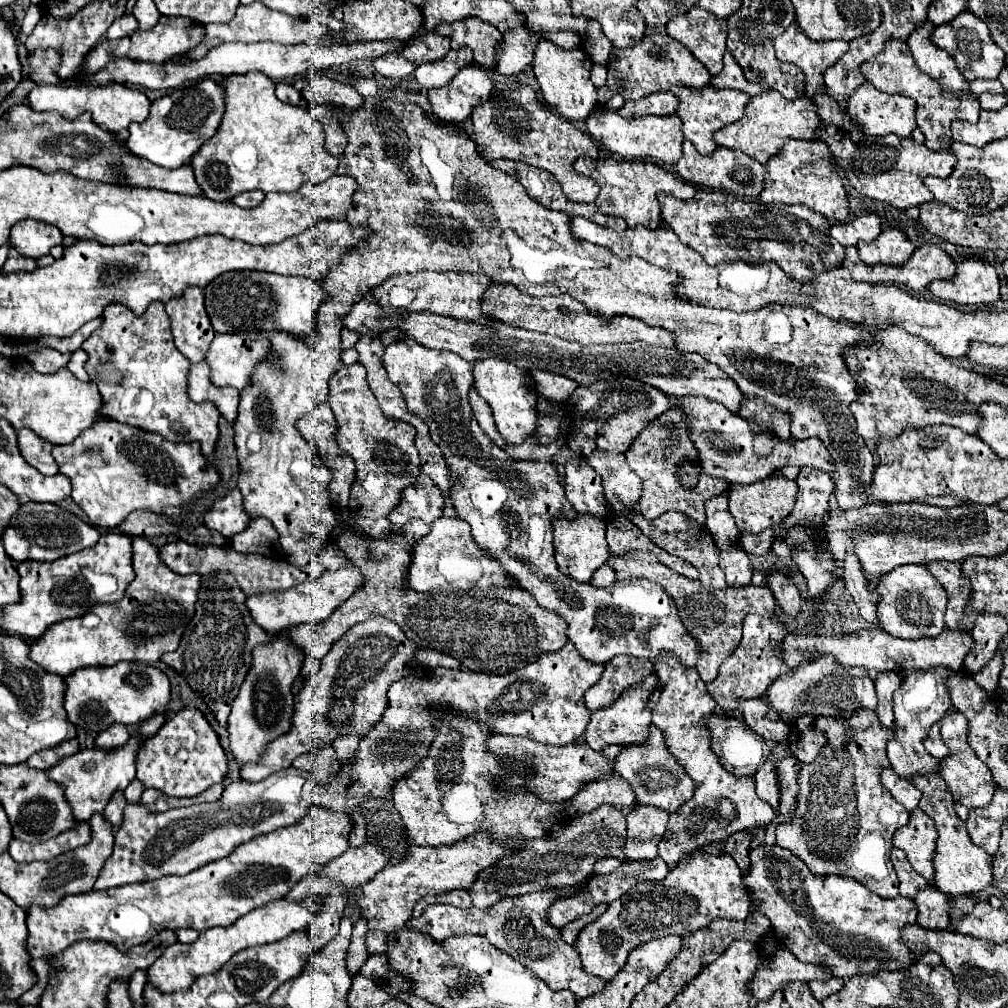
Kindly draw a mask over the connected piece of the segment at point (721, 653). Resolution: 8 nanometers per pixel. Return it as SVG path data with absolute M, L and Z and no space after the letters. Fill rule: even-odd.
M629 552L621 558L609 558L609 566L615 568L617 578L621 576L635 576L635 578L647 578L657 584L661 584L667 594L675 600L675 606L679 610L679 618L683 626L687 628L689 636L697 640L701 648L701 656L697 662L697 672L705 682L711 682L717 676L717 670L721 662L737 648L737 642L741 640L741 624L747 614L759 614L763 618L773 618L775 610L775 598L767 586L737 586L737 588L703 588L699 580L689 580L681 574L675 574L667 566L663 566L651 552Z

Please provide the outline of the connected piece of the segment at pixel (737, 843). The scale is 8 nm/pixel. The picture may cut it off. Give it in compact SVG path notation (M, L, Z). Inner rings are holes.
M749 832L733 834L733 836L727 838L727 840L713 842L713 844L709 844L709 846L703 846L703 850L705 850L705 852L711 852L711 854L713 854L713 852L731 854L743 872L749 868L749 848L751 848L751 834L749 834Z

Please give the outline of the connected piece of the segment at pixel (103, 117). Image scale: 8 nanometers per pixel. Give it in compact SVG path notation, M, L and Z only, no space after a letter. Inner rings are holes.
M111 82L107 86L35 86L27 100L33 110L55 110L65 118L77 118L83 112L91 112L93 120L111 132L125 132L131 122L145 122L151 106L149 98L141 90L119 82Z

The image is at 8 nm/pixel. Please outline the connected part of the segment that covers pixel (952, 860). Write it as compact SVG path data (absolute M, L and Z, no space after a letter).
M925 772L915 774L909 778L913 786L917 786L923 792L923 798L919 800L919 808L935 822L937 828L937 850L933 854L933 868L935 868L935 886L947 894L947 896L961 896L965 892L981 892L993 884L991 874L991 856L983 852L979 846L975 846L965 830L965 822L955 814L953 810L953 796L949 794L945 782L941 780L939 772Z

